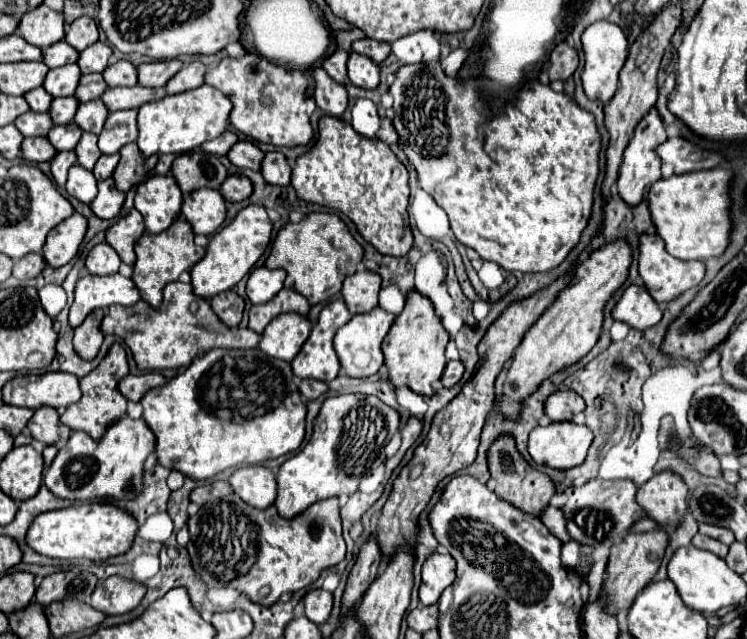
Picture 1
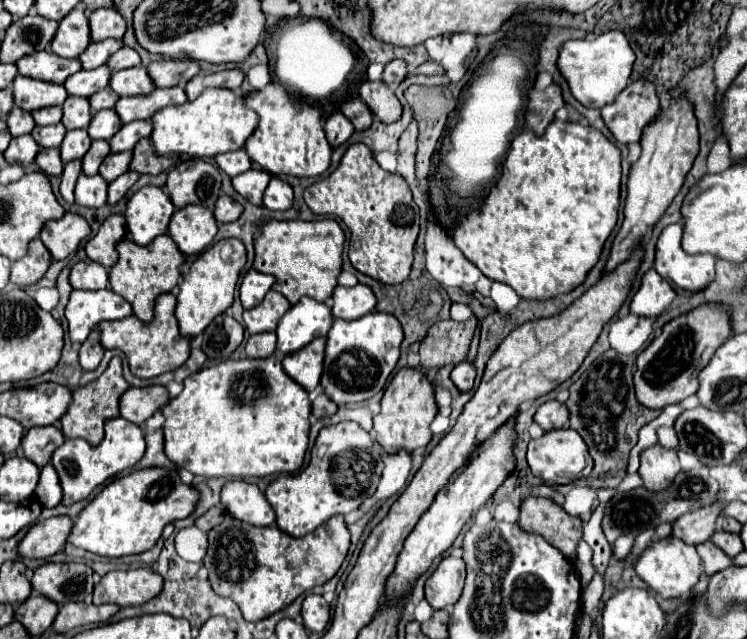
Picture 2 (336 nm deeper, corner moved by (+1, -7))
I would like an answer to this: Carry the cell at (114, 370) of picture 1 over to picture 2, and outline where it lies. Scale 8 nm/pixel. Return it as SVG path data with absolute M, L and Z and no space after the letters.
M112 357L112 361L108 363L106 371L92 383L80 387L74 391L74 401L68 409L68 413L60 419L62 425L62 433L66 437L80 437L80 439L88 439L90 445L100 445L104 439L104 423L108 419L118 417L118 399L120 395L128 389L128 381L122 375L122 361L120 357Z

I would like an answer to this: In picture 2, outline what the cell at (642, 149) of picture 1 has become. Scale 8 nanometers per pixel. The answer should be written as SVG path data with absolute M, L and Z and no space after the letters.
M646 79L632 81L614 103L602 107L602 119L618 143L640 143L644 129L660 115L654 85Z

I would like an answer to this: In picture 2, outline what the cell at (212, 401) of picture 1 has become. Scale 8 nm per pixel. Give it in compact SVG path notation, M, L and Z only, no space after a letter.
M270 355L266 359L248 359L248 357L246 359L228 359L228 361L218 363L218 365L200 369L198 373L184 379L182 393L162 407L162 415L166 419L164 427L162 427L166 457L176 467L188 469L192 475L202 475L206 479L210 479L210 477L266 477L266 475L272 475L272 473L294 473L302 467L304 455L306 455L306 449L308 449L308 429L310 429L308 391L302 385L296 385L296 381L292 381L292 377L288 377L288 373L282 367L282 361L276 355Z

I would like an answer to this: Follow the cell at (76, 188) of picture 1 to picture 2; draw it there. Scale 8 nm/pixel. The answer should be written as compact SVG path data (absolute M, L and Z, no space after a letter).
M80 175L76 181L76 203L82 207L102 207L106 203L108 183L100 175Z

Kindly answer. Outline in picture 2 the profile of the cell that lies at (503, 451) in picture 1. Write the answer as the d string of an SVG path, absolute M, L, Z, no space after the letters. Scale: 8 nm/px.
M526 497L520 505L518 525L524 527L524 531L540 533L568 559L576 557L576 545L582 537L582 519L568 515L552 499Z

